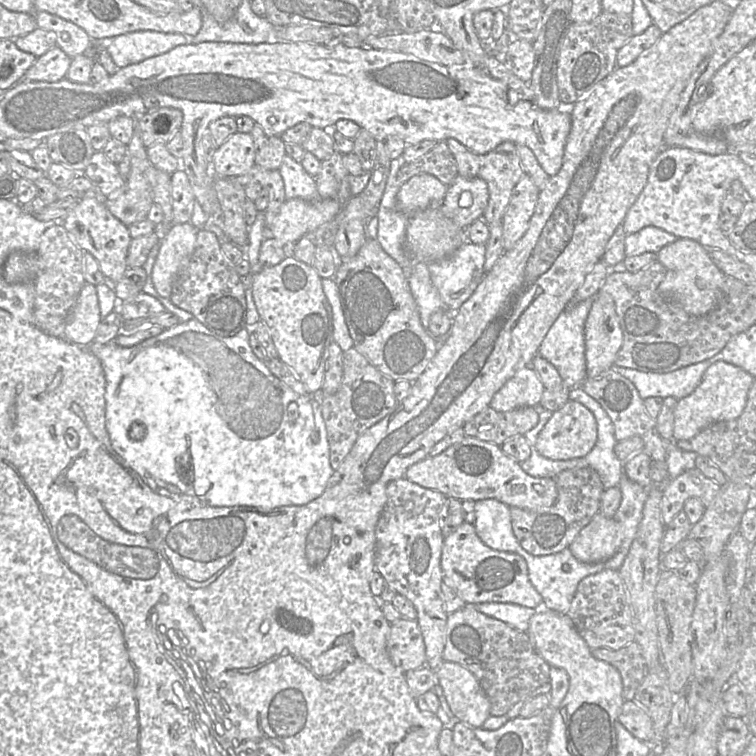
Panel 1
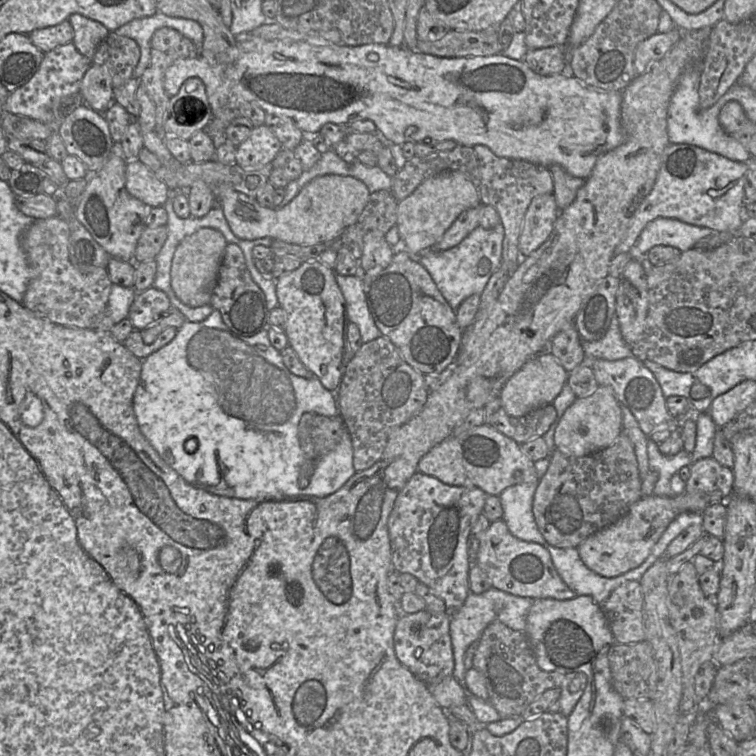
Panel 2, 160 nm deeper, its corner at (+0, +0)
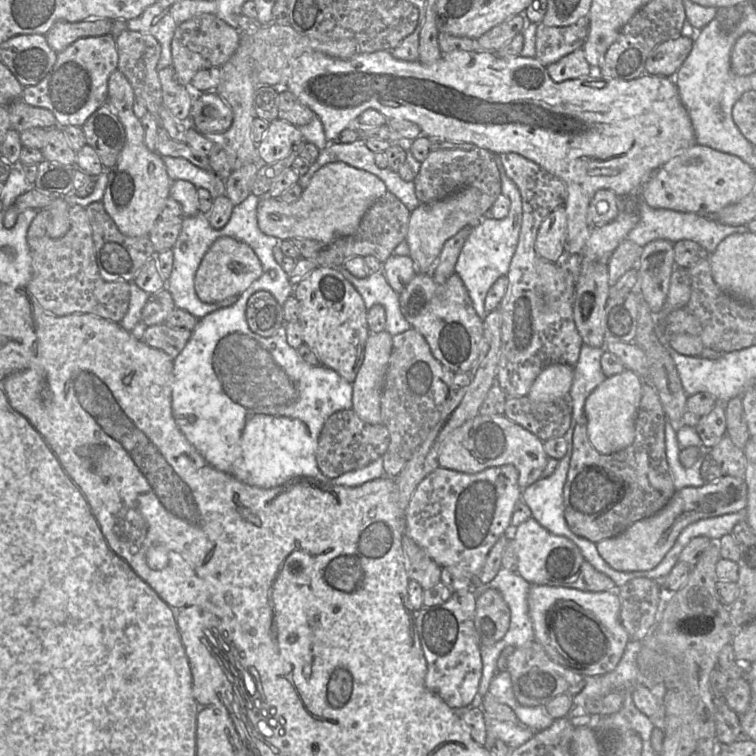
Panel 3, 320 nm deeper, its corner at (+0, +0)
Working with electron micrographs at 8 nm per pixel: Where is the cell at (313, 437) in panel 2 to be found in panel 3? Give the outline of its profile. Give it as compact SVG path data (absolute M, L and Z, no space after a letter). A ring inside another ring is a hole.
M352 409L337 411L324 423L317 442L316 462L326 479L363 468L380 459L390 442L389 431L383 425L371 425L361 420Z

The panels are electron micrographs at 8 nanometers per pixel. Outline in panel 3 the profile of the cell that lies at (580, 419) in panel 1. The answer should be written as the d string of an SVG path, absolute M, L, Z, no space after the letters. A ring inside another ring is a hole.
M631 370L606 378L586 399L584 414L587 434L593 447L602 454L625 449L635 438L635 420L642 398L644 380Z

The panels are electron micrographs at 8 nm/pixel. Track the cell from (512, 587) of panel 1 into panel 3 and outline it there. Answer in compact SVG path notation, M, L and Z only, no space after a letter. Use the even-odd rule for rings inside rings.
M530 518L511 530L510 545L516 556L515 571L530 585L573 588L586 592L617 592L617 586L607 575L597 571L570 539L554 535Z

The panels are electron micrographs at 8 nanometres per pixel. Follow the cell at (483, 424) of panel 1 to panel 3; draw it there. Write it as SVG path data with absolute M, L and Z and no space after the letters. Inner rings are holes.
M569 394L546 402L535 402L527 396L510 397L503 415L542 441L563 437L569 430L573 404Z

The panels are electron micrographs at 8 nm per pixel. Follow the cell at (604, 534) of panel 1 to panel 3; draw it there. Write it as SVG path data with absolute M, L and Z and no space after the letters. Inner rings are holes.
M729 475L706 481L700 487L678 489L659 512L638 520L616 536L597 542L597 551L602 559L616 571L632 572L653 569L661 562L688 525L701 519L745 511L747 492L744 478Z

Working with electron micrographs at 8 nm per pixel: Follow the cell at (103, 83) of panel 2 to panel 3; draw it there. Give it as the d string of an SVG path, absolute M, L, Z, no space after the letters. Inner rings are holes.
M119 71L112 73L108 80L107 103L115 109L125 128L126 138L115 164L108 170L108 181L101 202L120 232L130 237L148 235L170 198L173 183L167 174L163 157L145 144L144 126L134 112L135 100L134 90L127 78Z

